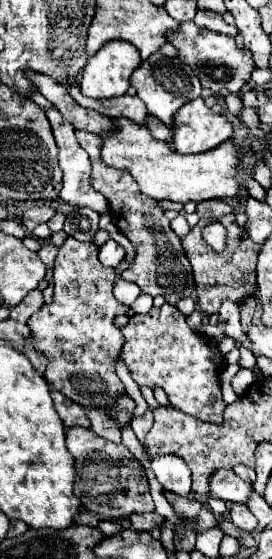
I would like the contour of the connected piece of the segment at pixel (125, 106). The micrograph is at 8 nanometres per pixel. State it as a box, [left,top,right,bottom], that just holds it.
[68,83,148,125]

